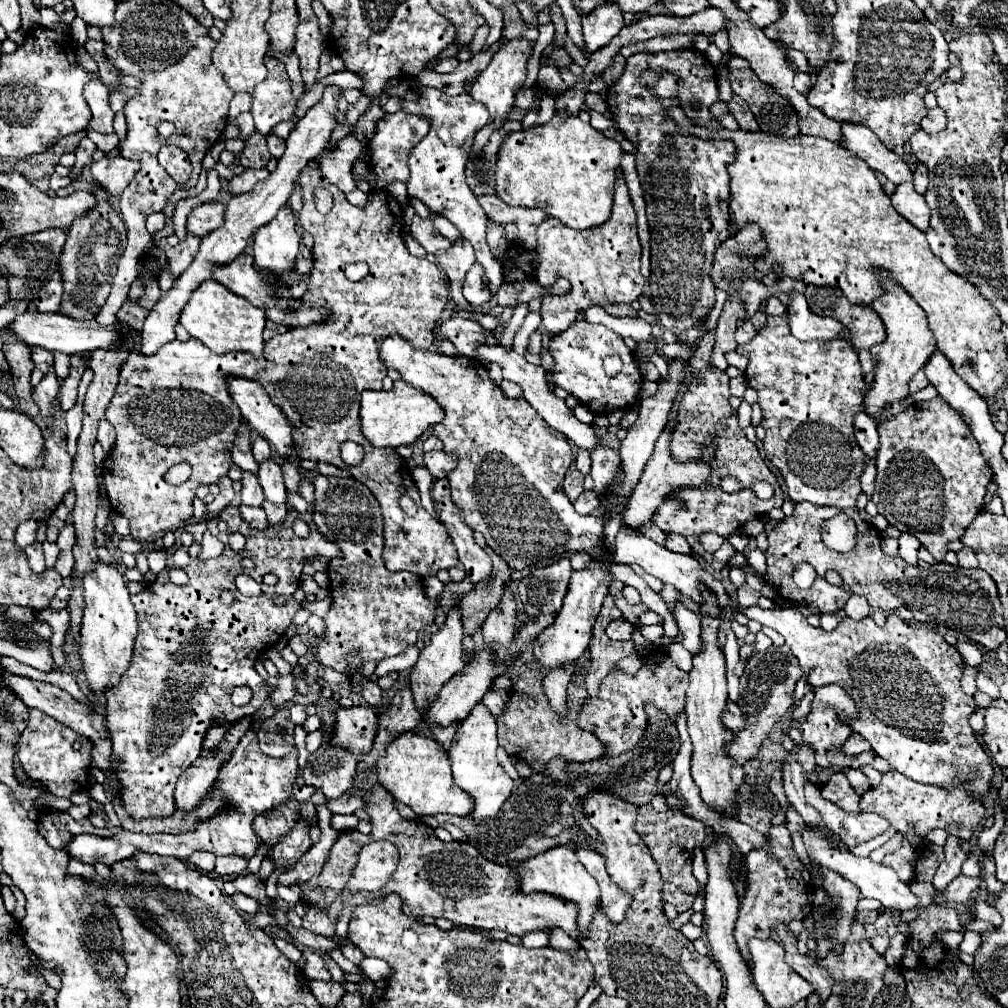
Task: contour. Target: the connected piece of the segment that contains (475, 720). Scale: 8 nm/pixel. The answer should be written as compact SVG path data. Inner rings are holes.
M477 704L475 712L471 712L461 722L457 730L457 740L453 742L453 748L449 750L453 780L475 802L475 808L471 812L471 818L475 824L487 824L513 792L513 780L505 774L505 770L499 766L495 758L497 746L499 746L497 744L497 722L489 714L485 704Z

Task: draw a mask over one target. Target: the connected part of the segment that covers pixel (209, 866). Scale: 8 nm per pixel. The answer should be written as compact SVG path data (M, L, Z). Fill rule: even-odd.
M195 852L193 856L189 856L189 862L203 872L213 872L215 858L217 858L217 854L211 854L211 852Z

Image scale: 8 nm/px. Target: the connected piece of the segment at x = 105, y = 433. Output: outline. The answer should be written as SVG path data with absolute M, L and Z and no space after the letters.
M101 420L101 422L99 422L97 440L101 442L101 446L103 446L105 452L109 452L109 450L113 448L113 444L115 444L115 428L113 428L107 420Z

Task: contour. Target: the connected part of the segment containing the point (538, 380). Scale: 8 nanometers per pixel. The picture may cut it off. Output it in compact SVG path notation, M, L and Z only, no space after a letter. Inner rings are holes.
M485 344L479 346L477 358L479 358L479 360L487 360L487 362L499 362L499 364L505 368L505 372L503 372L505 380L517 382L517 384L523 388L525 400L537 410L537 414L539 414L551 428L555 428L557 432L565 434L577 448L585 448L587 452L593 452L593 450L599 446L599 438L597 438L593 426L579 422L579 420L575 418L573 410L569 410L569 408L565 406L565 402L559 400L559 398L549 390L549 386L547 386L547 382L545 382L545 376L543 376L543 374L545 374L545 368L543 368L543 366L535 366L535 364L527 362L521 354L517 354L517 352L513 352L513 350L511 350L511 352L505 352L501 346L485 346Z

